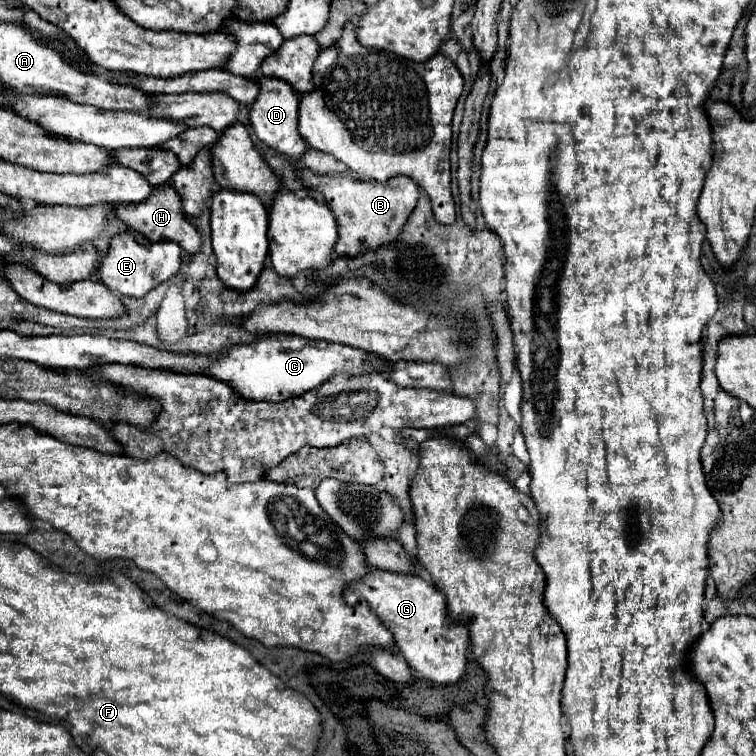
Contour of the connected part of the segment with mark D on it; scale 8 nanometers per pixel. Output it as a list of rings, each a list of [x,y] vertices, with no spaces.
[[[256,75],[254,81],[260,85],[260,93],[250,103],[250,109],[248,109],[248,119],[254,129],[254,135],[262,143],[266,143],[268,147],[272,147],[274,151],[278,151],[286,157],[292,157],[292,159],[302,157],[306,153],[308,145],[298,135],[298,93],[282,79]]]

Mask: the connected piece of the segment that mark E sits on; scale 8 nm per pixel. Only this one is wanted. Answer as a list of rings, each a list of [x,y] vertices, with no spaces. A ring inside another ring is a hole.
[[[128,229],[110,239],[106,257],[100,257],[96,275],[114,293],[128,297],[142,297],[164,279],[178,273],[182,265],[182,249],[178,243],[154,243],[142,233]]]

